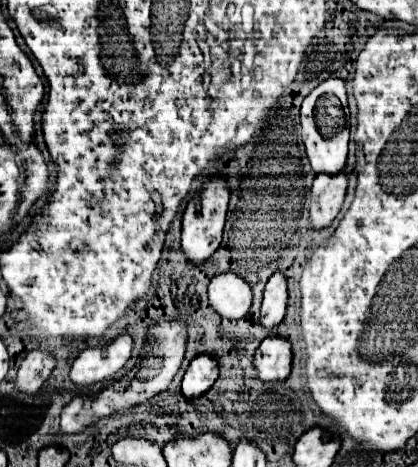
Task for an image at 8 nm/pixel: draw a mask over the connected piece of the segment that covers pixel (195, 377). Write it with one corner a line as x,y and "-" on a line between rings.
196,356
182,380
184,398
200,398
218,378
218,364
210,356

